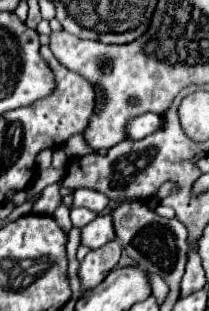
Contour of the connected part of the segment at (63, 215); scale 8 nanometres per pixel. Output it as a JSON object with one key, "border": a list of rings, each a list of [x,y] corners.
{"border":[[[60,205],[56,211],[53,213],[53,217],[55,218],[55,221],[60,225],[62,230],[68,234],[72,228],[72,222],[69,219],[70,218],[70,210],[65,205]]]}

